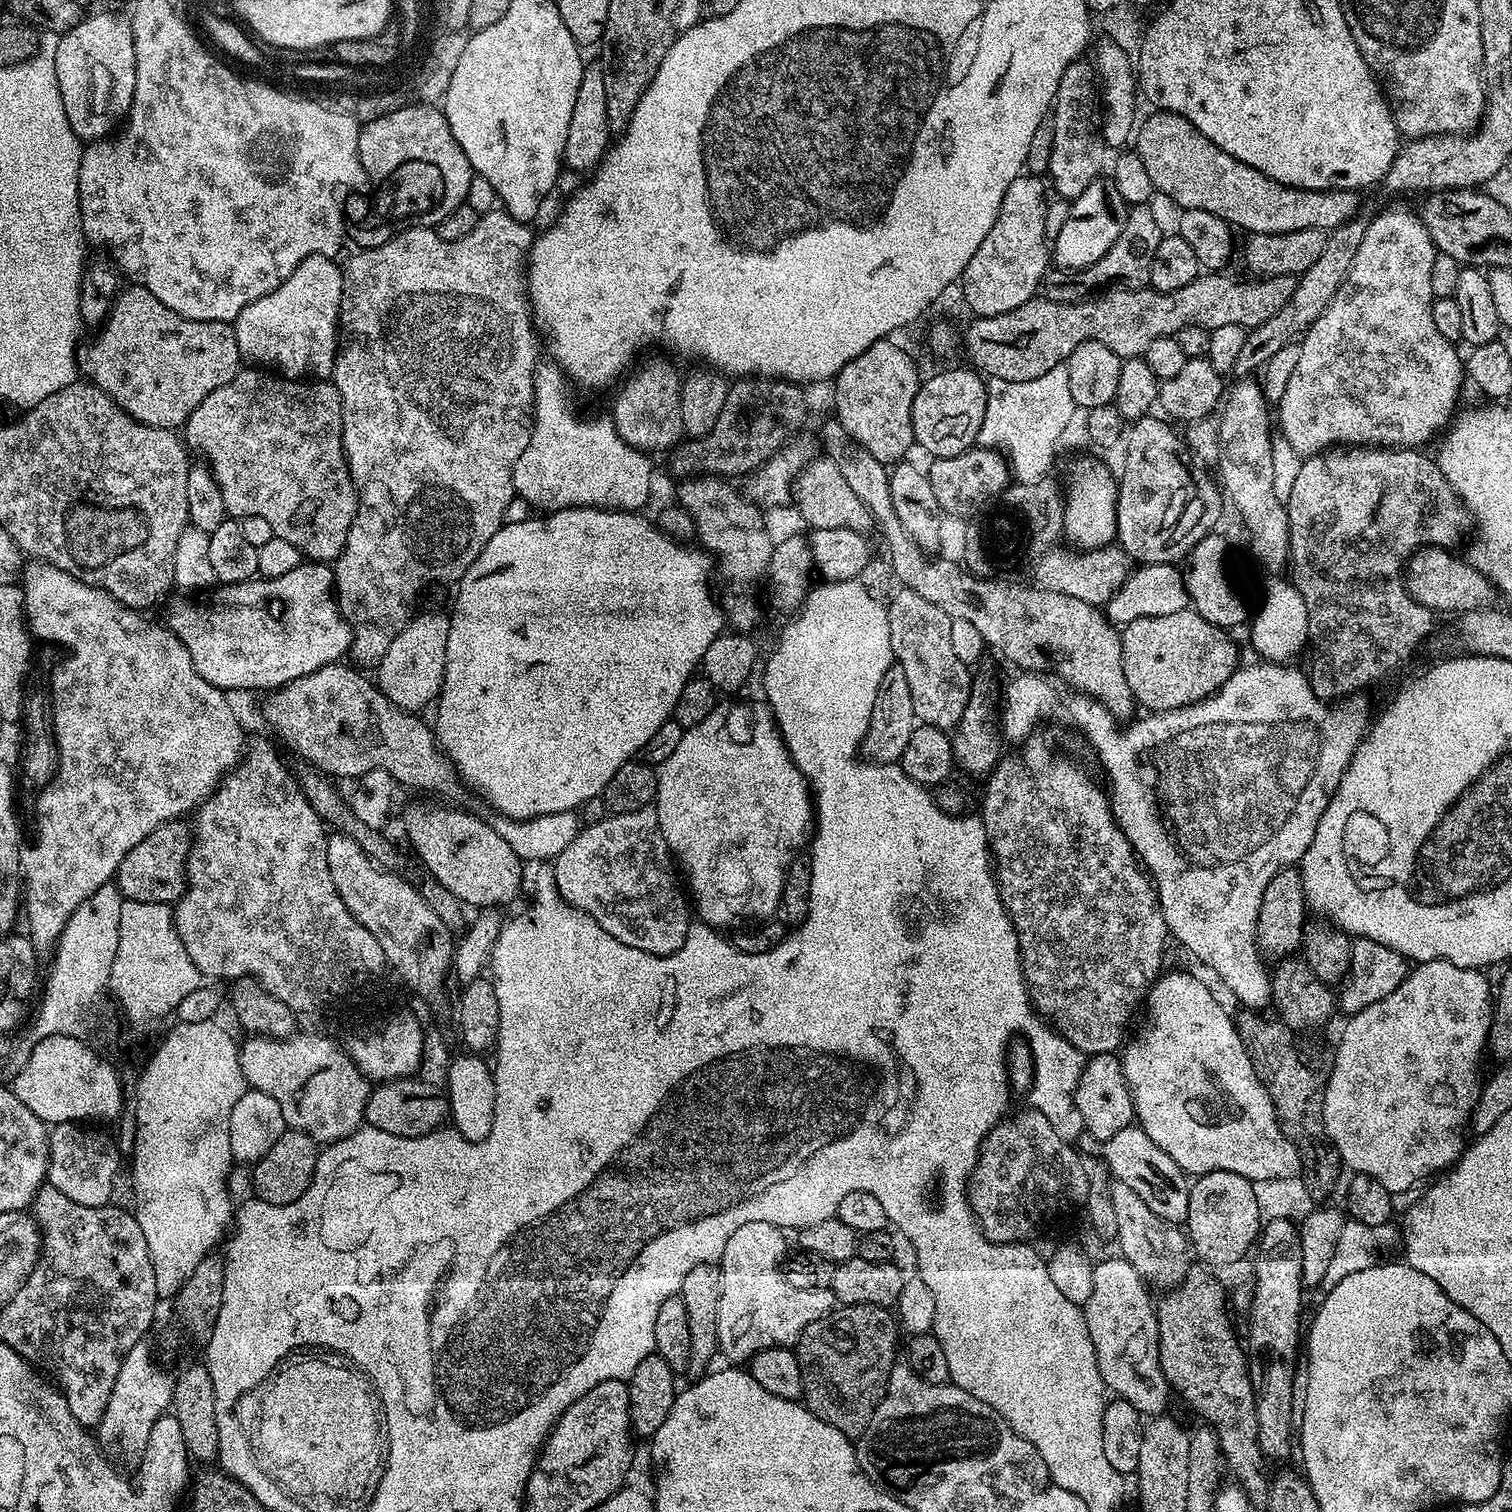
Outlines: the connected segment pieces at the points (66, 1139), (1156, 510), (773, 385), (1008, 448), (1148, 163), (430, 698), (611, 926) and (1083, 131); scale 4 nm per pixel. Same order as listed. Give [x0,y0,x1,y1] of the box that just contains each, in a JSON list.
[[47,1122,120,1208],[1115,414,1221,566],[667,376,808,478],[976,364,1078,483],[1134,110,1361,234],[374,610,450,714],[554,806,690,956],[1047,58,1106,202]]

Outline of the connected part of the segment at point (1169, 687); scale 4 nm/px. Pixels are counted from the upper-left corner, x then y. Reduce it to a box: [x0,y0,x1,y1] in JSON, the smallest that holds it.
[1120,610,1238,713]

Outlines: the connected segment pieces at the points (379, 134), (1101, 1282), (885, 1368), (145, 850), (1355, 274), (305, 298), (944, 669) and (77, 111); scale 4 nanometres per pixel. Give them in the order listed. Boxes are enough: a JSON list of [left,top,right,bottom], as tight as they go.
[[358,102,474,226],[1084,1256,1172,1416],[794,1304,898,1437],[114,819,192,906],[1278,208,1466,457],[234,256,344,380],[887,587,974,729],[54,12,136,142]]

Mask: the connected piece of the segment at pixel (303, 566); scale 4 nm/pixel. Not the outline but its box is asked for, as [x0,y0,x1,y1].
[166,562,354,693]

